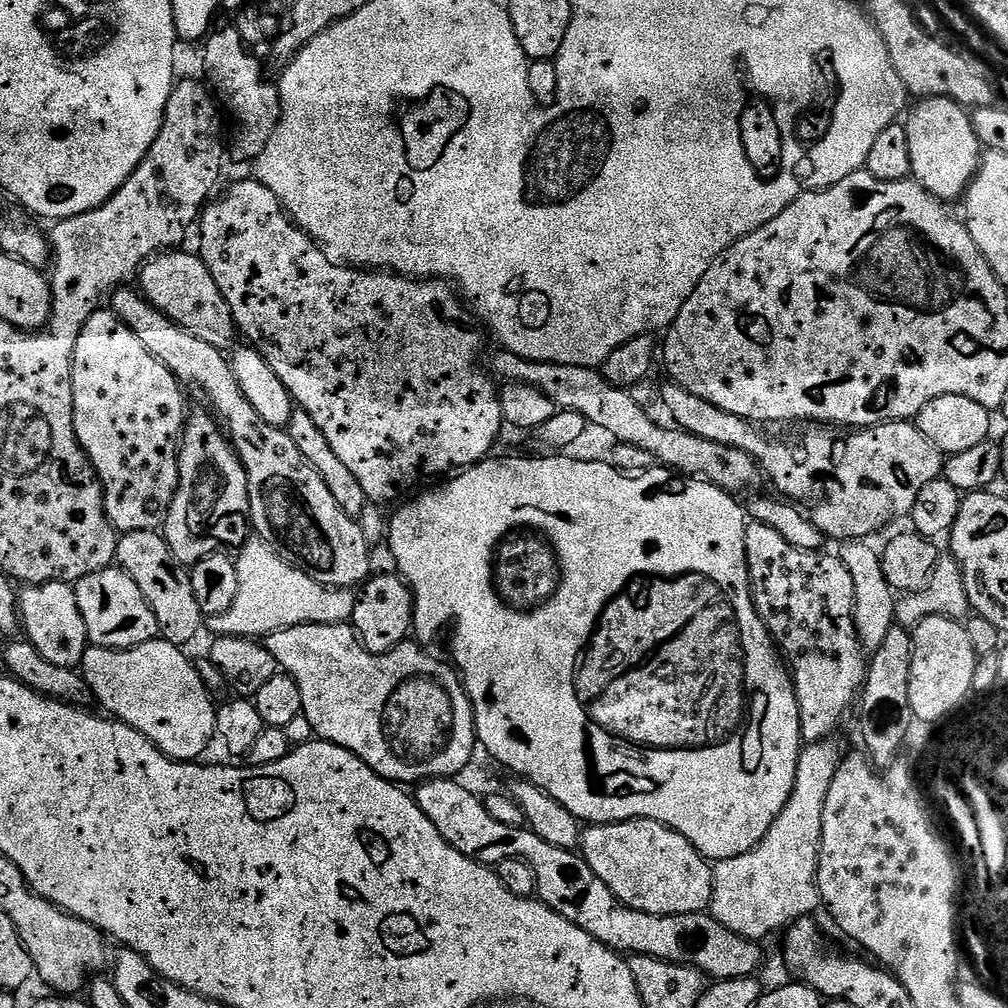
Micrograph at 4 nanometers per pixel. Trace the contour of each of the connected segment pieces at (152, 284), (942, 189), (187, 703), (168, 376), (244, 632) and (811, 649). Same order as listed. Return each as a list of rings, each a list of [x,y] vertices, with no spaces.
[[[164,250],[153,256],[138,273],[139,291],[166,318],[190,330],[194,338],[202,338],[202,342],[221,350],[231,349],[237,343],[238,329],[222,290],[218,290],[218,282],[214,282],[199,255],[180,251],[184,250]]]
[[[933,96],[919,101],[916,109],[913,107],[906,116],[906,127],[910,138],[910,162],[912,163],[912,176],[916,183],[935,196],[941,202],[959,201],[968,191],[968,185],[976,177],[980,168],[982,145],[974,134],[972,117],[966,111],[963,104],[957,104],[954,100],[948,100],[945,96]]]
[[[157,638],[146,642],[145,644],[139,644],[133,648],[98,648],[90,646],[86,650],[84,655],[84,662],[82,665],[82,671],[86,682],[90,686],[90,690],[96,696],[96,704],[99,707],[104,707],[103,711],[107,713],[109,717],[115,718],[120,721],[121,724],[128,724],[134,730],[138,730],[146,739],[149,740],[154,746],[158,746],[158,750],[162,750],[162,754],[166,754],[172,760],[182,760],[185,762],[196,762],[201,759],[200,756],[208,748],[208,743],[213,743],[216,734],[216,709],[217,705],[214,702],[214,696],[208,692],[204,685],[203,679],[199,676],[199,670],[197,665],[191,660],[188,661],[188,656],[183,647],[179,644],[171,644],[170,641]]]
[[[98,310],[82,326],[78,346],[74,346],[72,385],[74,430],[80,449],[88,456],[100,479],[104,509],[112,527],[120,534],[138,530],[157,531],[168,516],[168,507],[172,505],[180,481],[178,458],[180,435],[184,433],[186,423],[185,389],[174,373],[162,366],[162,362],[158,362],[146,346],[142,346],[138,334],[134,334],[134,330],[123,324],[111,310]]]
[[[259,538],[249,539],[243,548],[239,549],[235,557],[238,570],[238,598],[226,614],[209,616],[206,628],[212,631],[213,637],[218,636],[246,636],[249,638],[263,638],[270,632],[277,632],[290,626],[299,624],[343,624],[351,621],[352,611],[356,605],[357,593],[352,590],[322,590],[322,586],[314,578],[310,578],[296,567],[295,564],[284,560],[274,549]]]
[[[755,522],[748,524],[746,530],[746,562],[748,563],[748,577],[752,587],[752,605],[758,610],[762,622],[768,627],[768,633],[772,635],[776,642],[776,647],[782,653],[792,673],[792,685],[798,698],[798,714],[800,715],[800,734],[805,741],[819,742],[825,738],[831,737],[832,731],[840,724],[840,719],[844,716],[848,704],[855,705],[858,697],[861,695],[861,689],[864,687],[864,680],[867,678],[868,663],[866,659],[866,649],[860,642],[860,635],[856,633],[856,623],[854,622],[854,584],[850,578],[850,570],[846,570],[844,563],[840,561],[839,555],[828,553],[828,550],[802,550],[798,546],[790,546],[778,530],[774,530],[765,524]]]

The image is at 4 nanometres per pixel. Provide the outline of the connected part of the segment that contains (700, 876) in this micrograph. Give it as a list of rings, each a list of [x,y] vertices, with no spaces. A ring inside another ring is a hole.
[[[623,820],[617,824],[593,824],[583,829],[579,851],[584,861],[610,886],[610,890],[626,906],[646,914],[659,916],[677,916],[708,912],[712,903],[713,865],[700,855],[682,834],[670,830],[653,820]]]

